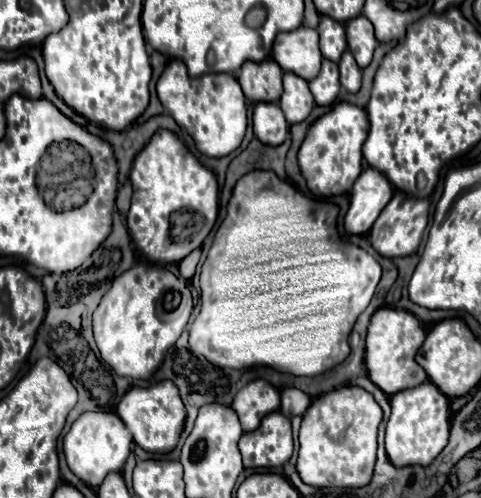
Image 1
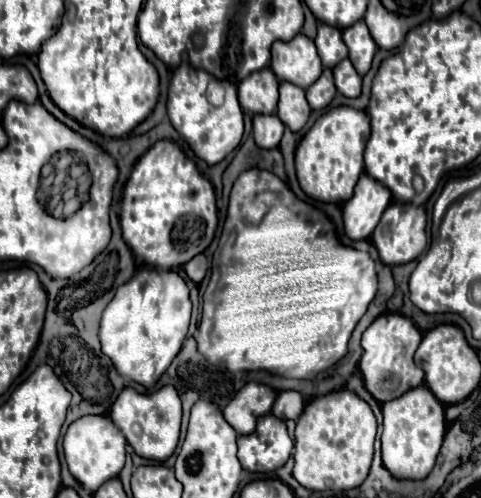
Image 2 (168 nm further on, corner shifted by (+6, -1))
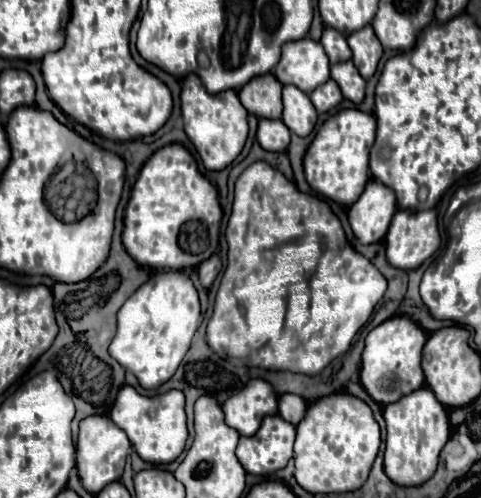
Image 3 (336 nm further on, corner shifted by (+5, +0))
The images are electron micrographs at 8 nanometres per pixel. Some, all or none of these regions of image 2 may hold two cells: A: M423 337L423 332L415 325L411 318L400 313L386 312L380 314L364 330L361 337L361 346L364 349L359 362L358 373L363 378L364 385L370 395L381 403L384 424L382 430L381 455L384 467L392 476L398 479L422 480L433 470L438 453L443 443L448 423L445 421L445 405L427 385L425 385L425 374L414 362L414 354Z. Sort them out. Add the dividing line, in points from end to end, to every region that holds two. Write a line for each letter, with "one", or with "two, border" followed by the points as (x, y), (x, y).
A: two, border (423, 384), (412, 387), (399, 396), (381, 403)

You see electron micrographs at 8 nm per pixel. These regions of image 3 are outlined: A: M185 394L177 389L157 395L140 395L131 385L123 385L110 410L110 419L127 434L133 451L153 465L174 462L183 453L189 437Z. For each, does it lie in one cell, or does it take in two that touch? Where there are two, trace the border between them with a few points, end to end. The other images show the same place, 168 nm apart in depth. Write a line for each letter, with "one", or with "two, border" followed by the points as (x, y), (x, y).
A: one

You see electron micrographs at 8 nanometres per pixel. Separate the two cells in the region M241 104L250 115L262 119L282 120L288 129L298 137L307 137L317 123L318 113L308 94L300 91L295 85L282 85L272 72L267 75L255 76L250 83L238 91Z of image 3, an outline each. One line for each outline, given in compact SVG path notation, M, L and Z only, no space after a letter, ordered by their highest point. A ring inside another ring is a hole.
M272 72L255 76L238 91L241 104L250 115L262 119L282 120L283 86Z
M285 85L282 90L282 121L298 137L307 137L317 123L318 113L308 94L295 85Z

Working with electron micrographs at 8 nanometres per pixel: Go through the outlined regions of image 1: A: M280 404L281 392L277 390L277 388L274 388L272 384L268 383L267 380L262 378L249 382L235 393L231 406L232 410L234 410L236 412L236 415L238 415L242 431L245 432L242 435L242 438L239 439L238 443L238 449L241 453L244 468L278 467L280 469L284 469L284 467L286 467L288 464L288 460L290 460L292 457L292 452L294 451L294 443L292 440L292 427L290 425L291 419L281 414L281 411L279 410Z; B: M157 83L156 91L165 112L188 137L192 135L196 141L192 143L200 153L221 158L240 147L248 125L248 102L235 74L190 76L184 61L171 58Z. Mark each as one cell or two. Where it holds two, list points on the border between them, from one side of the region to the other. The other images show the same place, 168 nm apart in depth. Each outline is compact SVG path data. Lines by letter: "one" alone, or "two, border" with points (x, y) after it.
A: two, border (278, 410), (269, 412), (255, 429), (245, 432)
B: one

